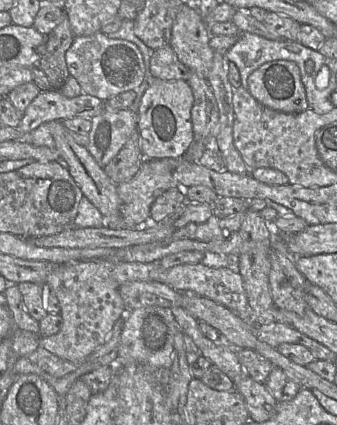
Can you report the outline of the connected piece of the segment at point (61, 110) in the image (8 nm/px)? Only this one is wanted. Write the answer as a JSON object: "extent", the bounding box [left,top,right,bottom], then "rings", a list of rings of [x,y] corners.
{"extent":[18,90,104,133],"rings":[[[59,90],[43,91],[29,104],[22,115],[18,129],[30,133],[50,121],[64,121],[70,118],[91,119],[104,109],[104,101],[97,97],[81,94],[68,98]]]}

